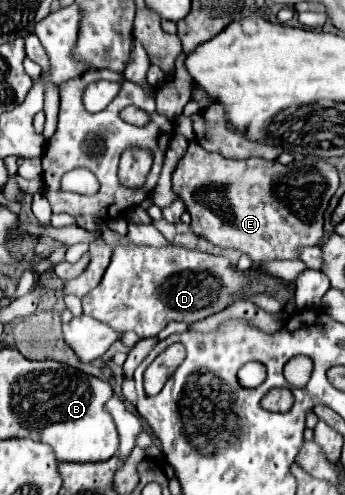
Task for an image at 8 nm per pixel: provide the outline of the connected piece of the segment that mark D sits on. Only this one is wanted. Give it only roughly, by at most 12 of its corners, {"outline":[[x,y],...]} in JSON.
{"outline":[[178,245],[116,247],[82,299],[154,337],[232,303],[248,279]]}

